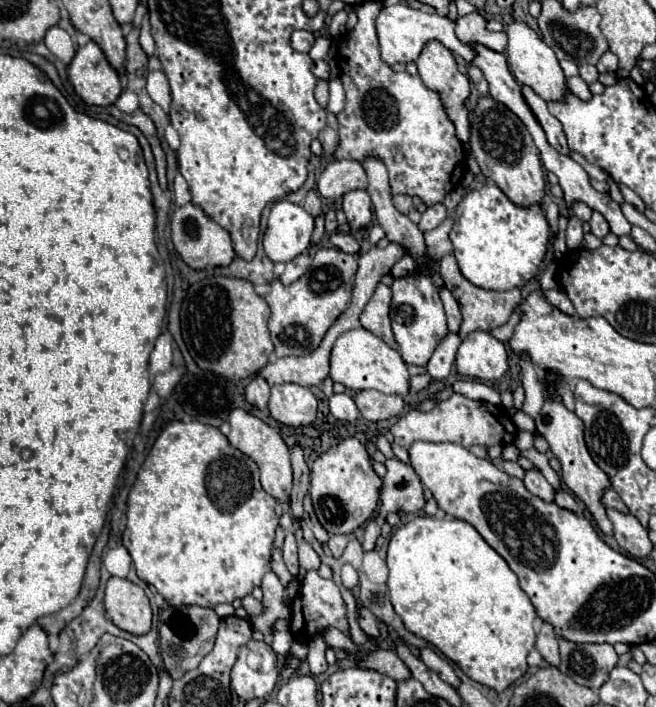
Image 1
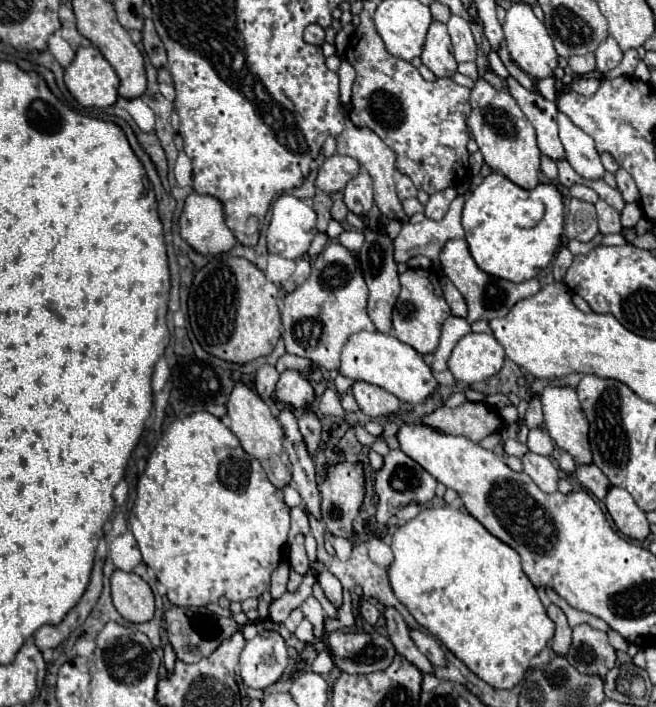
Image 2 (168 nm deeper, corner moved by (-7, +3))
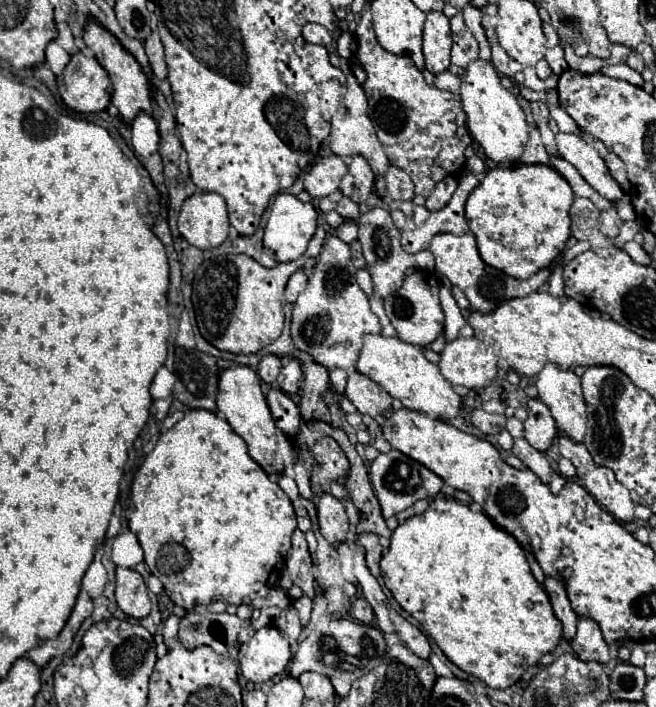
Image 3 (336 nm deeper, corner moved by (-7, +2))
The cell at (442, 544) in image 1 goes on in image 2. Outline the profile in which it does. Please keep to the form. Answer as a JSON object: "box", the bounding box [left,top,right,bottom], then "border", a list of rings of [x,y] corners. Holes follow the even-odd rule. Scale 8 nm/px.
{"box":[389,505,555,688],"border":[[[442,505],[423,508],[417,518],[395,530],[391,550],[395,560],[389,568],[389,580],[395,596],[407,606],[420,626],[489,686],[513,688],[525,676],[531,658],[553,638],[555,624],[547,616],[535,586],[521,570],[519,554],[489,534],[465,509],[453,510]]]}

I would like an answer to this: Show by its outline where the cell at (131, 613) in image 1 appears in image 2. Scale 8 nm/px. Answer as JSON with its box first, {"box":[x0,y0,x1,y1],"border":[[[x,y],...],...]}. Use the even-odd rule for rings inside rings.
{"box":[111,570,155,622],"border":[[[115,570],[111,576],[111,594],[117,612],[133,622],[149,622],[155,614],[155,594],[151,586],[135,572]]]}

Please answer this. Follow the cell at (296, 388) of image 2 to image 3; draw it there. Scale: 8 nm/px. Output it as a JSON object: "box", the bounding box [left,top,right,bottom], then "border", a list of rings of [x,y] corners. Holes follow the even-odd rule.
{"box":[277,361,301,395],"border":[[[289,361],[277,377],[277,387],[281,391],[293,395],[299,391],[299,385],[301,385],[301,365],[297,361]]]}

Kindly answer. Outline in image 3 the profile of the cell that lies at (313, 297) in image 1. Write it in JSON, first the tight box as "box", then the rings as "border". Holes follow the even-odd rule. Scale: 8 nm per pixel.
{"box":[291,235,381,369],"border":[[[329,235],[325,239],[323,253],[309,275],[307,287],[299,293],[291,315],[291,339],[297,349],[307,351],[317,363],[327,369],[355,369],[357,355],[363,345],[363,337],[379,333],[381,325],[377,315],[369,307],[367,295],[355,281],[355,269],[351,267],[351,249],[339,237]]]}

